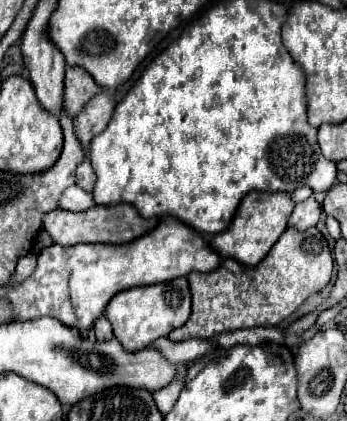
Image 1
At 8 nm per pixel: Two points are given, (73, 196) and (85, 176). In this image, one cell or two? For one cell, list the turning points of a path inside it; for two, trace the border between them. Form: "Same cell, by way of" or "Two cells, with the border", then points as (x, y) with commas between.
Two cells, with the border (75, 185), (80, 186), (87, 192), (92, 192)

